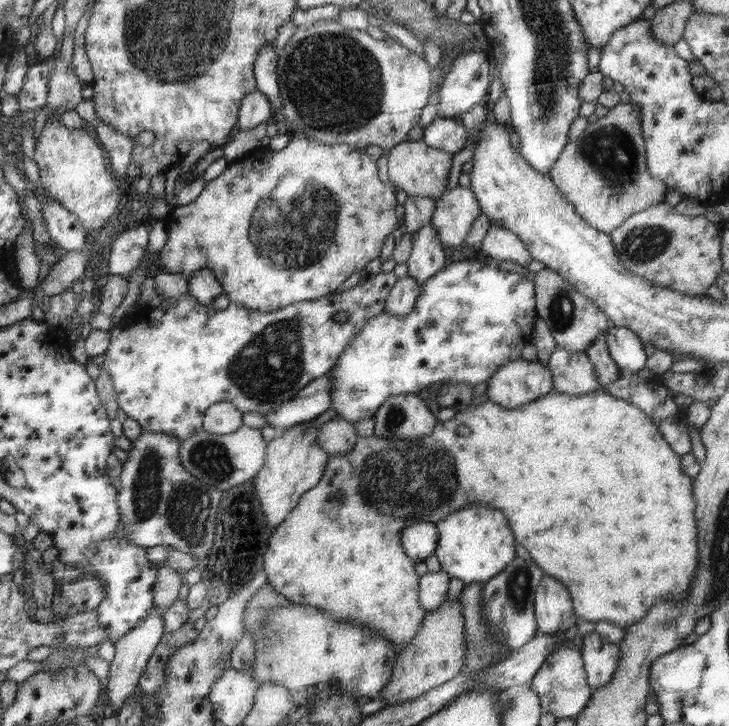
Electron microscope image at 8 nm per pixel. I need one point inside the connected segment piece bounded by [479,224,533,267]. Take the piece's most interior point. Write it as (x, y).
(499, 243)

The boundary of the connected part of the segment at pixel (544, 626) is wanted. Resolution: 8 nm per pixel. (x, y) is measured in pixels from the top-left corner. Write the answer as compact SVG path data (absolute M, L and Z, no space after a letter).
M550 576L540 581L534 608L539 634L564 633L578 620L567 585Z

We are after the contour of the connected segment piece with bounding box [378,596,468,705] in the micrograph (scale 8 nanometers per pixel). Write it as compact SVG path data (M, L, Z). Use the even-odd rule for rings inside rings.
M460 596L453 600L447 599L439 609L429 612L423 628L419 629L419 634L412 644L400 650L392 670L391 681L384 686L378 699L385 700L387 705L397 705L423 696L428 690L458 677L466 668L467 652L463 603L460 601Z

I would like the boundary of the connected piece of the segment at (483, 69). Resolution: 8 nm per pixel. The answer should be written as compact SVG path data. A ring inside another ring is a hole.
M474 52L462 54L452 63L452 69L446 75L440 87L440 101L438 102L438 117L456 118L466 114L476 104L487 100L492 81L492 61L486 53Z

